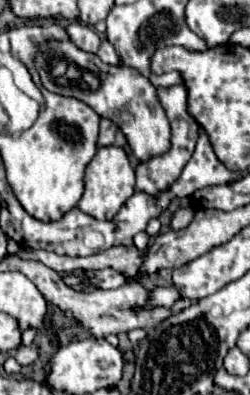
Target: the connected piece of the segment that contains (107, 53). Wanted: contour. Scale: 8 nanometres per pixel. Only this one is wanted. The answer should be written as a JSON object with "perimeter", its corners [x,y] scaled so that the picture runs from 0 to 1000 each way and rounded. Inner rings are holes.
{"perimeter":[[[432,106],[408,111],[408,127],[392,132],[392,142],[400,142],[424,162],[480,162],[480,142],[464,142],[456,122],[448,122]]]}

